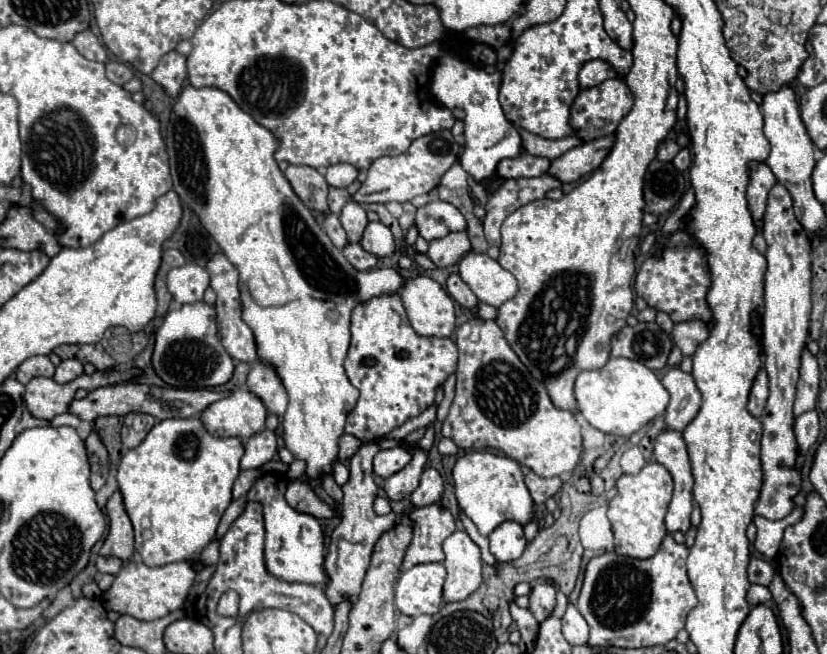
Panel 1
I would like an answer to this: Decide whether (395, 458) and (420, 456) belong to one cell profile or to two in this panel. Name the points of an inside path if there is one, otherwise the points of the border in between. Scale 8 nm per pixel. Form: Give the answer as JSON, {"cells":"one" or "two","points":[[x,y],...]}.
{"cells":"two","points":[[382,481],[394,475],[397,471],[401,471],[411,461],[412,454]]}

